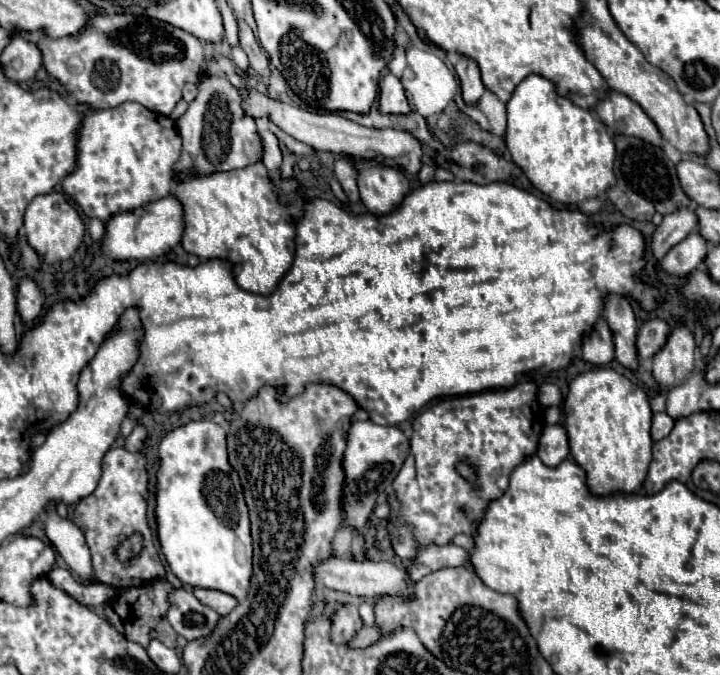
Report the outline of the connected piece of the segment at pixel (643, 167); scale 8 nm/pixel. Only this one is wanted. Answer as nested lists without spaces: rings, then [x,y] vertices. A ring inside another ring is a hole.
[[[625,135],[615,137],[615,147],[617,147],[617,159],[615,159],[617,185],[609,189],[609,199],[625,217],[637,221],[651,221],[653,213],[669,215],[675,213],[677,209],[691,205],[691,199],[679,187],[675,165],[661,151],[661,147]]]

